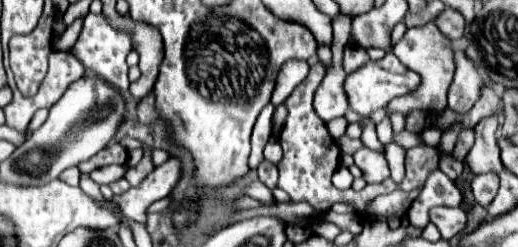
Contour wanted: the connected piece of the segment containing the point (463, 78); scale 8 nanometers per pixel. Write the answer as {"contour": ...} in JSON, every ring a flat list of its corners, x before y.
{"contour":[[456,50,456,74,448,92,448,106,456,112,468,112,480,98,482,88,484,82,476,66,472,66,462,50]]}

